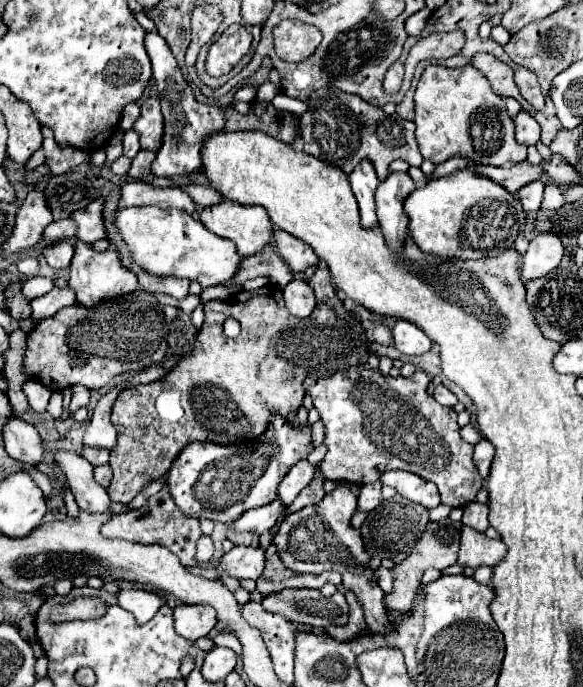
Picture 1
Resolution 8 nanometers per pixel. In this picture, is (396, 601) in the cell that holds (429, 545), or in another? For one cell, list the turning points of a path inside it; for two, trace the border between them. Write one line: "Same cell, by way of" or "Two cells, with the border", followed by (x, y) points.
Same cell, by way of (420, 561)

